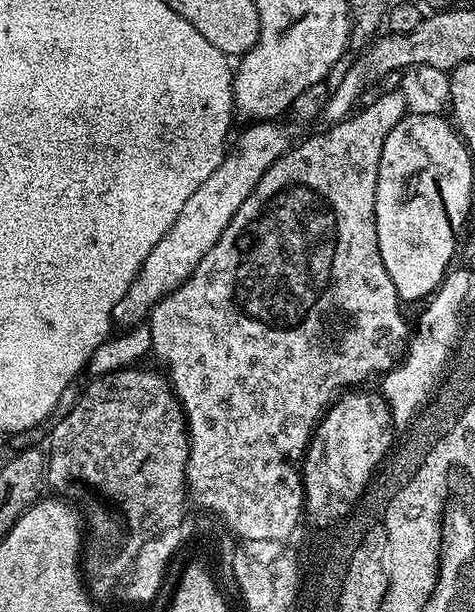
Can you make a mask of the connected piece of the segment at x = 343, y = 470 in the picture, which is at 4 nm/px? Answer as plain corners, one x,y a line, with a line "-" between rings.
365,388
350,389
334,401
333,405
325,411
316,428
313,429
313,436
309,440
309,445
303,451
303,461
299,466
303,483
303,500
311,508
321,509
322,513
328,509
339,508
352,513
353,507
360,500
361,494
372,481
378,467
395,442
393,436
395,420
391,416
385,395
380,392
372,394
369,390
361,389

